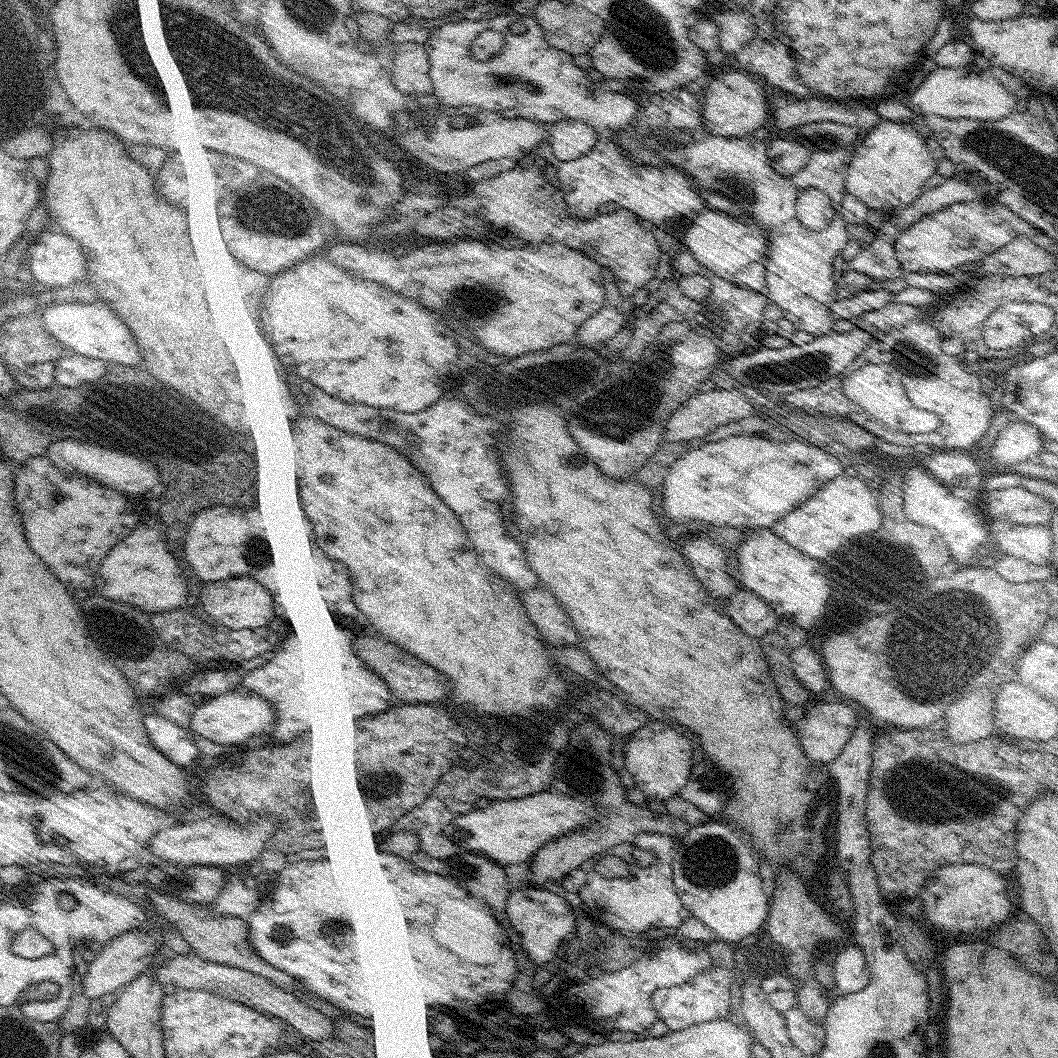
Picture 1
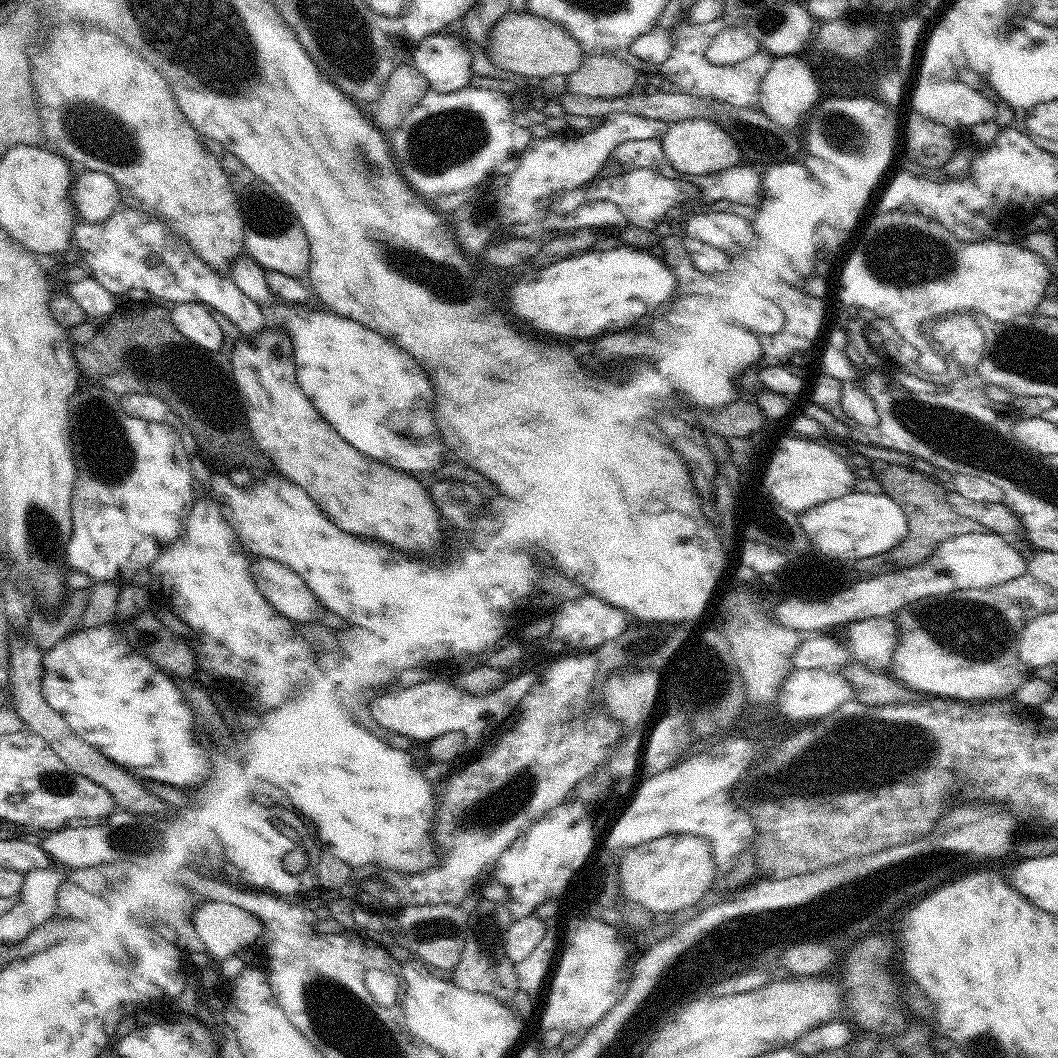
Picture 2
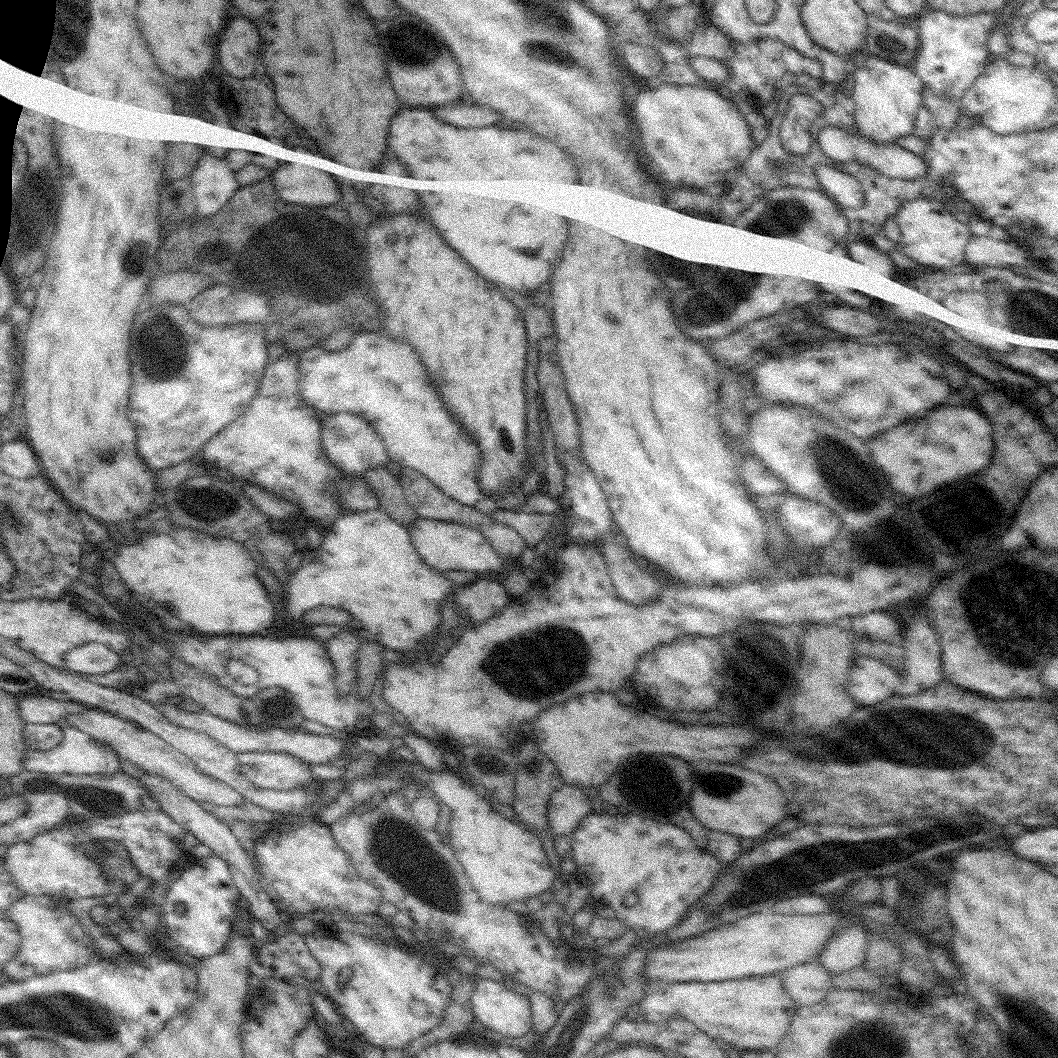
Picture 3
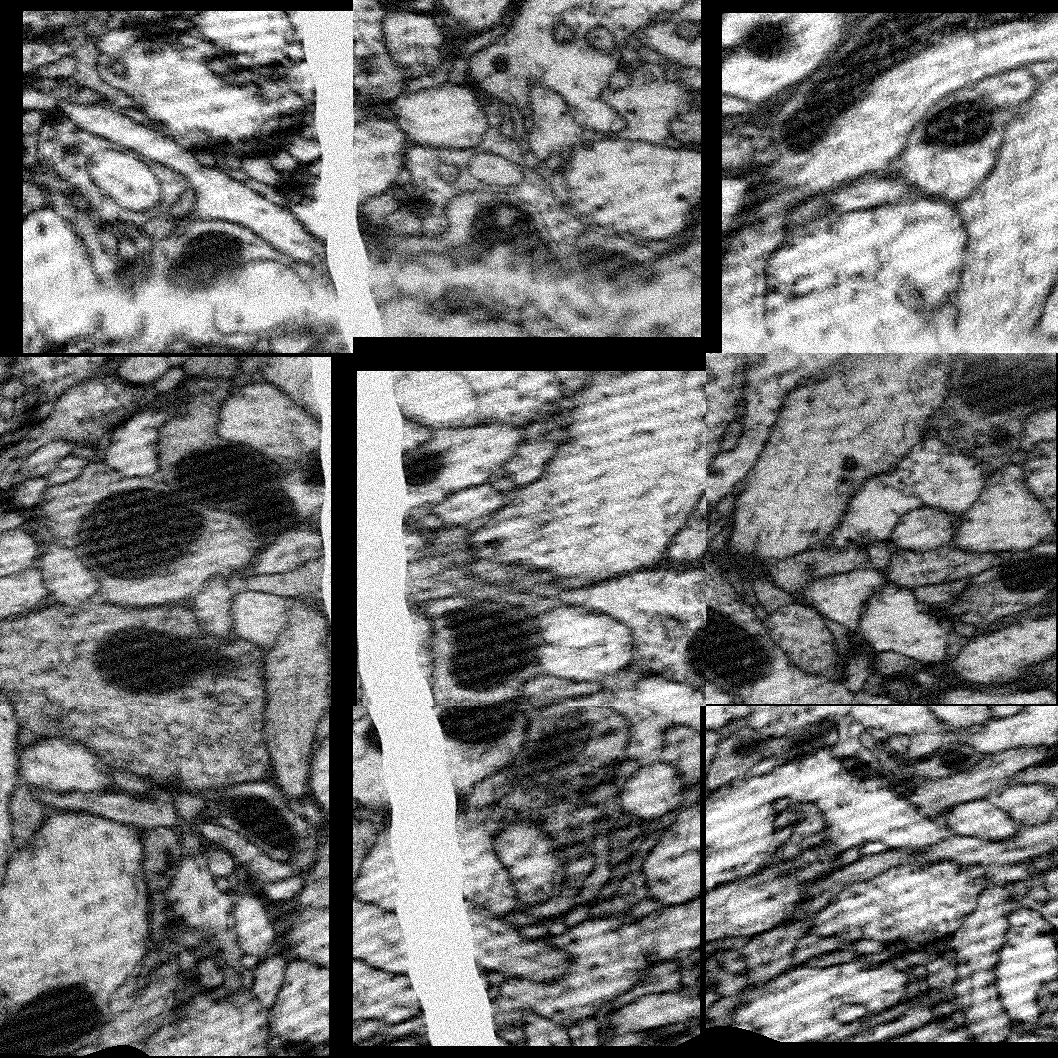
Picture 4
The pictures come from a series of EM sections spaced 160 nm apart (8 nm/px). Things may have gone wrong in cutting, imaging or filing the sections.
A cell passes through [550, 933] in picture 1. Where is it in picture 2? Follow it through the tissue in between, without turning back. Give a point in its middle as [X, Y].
[522, 938]

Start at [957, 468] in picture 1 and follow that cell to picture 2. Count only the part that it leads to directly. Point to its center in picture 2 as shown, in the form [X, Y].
[973, 489]

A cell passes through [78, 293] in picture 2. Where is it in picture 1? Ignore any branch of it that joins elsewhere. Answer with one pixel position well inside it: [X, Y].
[76, 371]

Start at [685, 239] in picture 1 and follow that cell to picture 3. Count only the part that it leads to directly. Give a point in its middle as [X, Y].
[893, 162]

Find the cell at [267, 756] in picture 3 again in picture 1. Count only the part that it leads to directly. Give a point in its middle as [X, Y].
[119, 962]

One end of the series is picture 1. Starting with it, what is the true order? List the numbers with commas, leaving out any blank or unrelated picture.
1, 4, 3, 2

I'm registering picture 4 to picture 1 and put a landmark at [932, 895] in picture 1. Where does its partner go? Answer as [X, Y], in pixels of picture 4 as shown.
[123, 771]

